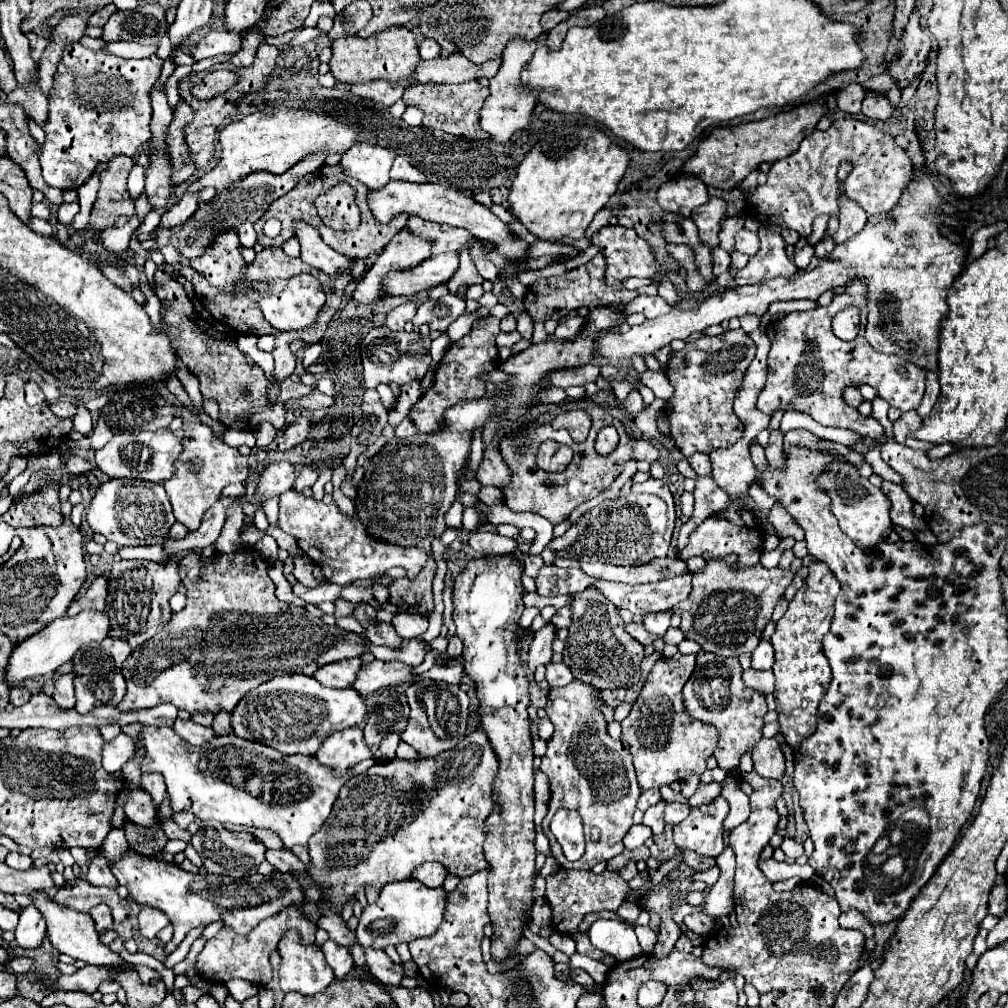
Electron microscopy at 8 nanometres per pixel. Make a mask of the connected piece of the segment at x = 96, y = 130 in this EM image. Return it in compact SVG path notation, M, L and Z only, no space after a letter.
M72 42L64 48L62 62L58 64L58 72L54 74L54 86L50 92L50 114L48 124L44 128L46 142L40 154L40 166L44 180L60 190L76 190L82 186L98 164L108 162L118 154L134 156L140 146L150 140L150 88L162 70L162 60L158 56L142 58L142 60L124 60L112 56L108 50L88 50L80 46L80 42Z

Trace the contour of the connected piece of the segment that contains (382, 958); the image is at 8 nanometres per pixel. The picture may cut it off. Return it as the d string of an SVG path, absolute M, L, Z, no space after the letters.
M364 948L364 956L366 956L366 966L370 968L370 972L382 982L382 984L394 984L398 986L404 972L400 964L394 964L384 950L378 948Z

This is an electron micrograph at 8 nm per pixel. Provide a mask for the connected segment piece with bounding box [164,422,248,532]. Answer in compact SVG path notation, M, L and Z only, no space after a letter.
M186 422L184 430L184 450L176 460L176 474L164 482L168 498L174 508L174 516L180 524L184 524L190 532L198 528L204 512L220 498L222 490L228 484L244 482L248 478L248 458L240 456L236 448L218 442L210 428L200 422Z

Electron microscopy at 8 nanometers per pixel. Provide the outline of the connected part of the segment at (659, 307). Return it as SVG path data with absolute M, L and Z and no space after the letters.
M638 296L626 306L626 314L632 312L642 312L646 318L656 318L662 316L670 310L670 306L660 298L660 296Z

